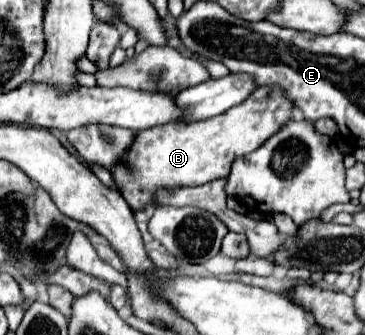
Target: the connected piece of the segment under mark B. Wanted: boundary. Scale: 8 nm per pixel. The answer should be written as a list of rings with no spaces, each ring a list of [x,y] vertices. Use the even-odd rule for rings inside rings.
[[[277,85],[257,87],[247,101],[227,109],[221,115],[201,119],[201,121],[175,121],[145,129],[137,133],[133,147],[129,149],[125,165],[111,169],[121,195],[133,207],[133,211],[143,209],[153,201],[153,195],[161,187],[181,187],[181,185],[203,185],[215,179],[227,177],[235,157],[247,155],[259,149],[269,137],[281,131],[281,127],[291,121],[295,103]]]

